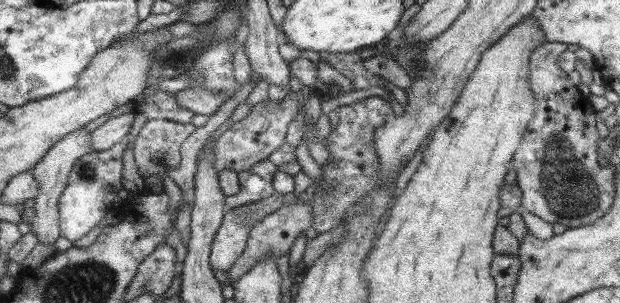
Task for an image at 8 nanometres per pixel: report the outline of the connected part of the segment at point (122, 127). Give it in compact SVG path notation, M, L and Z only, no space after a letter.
M132 112L108 119L102 126L92 131L92 151L103 151L120 141L125 141L133 122Z

